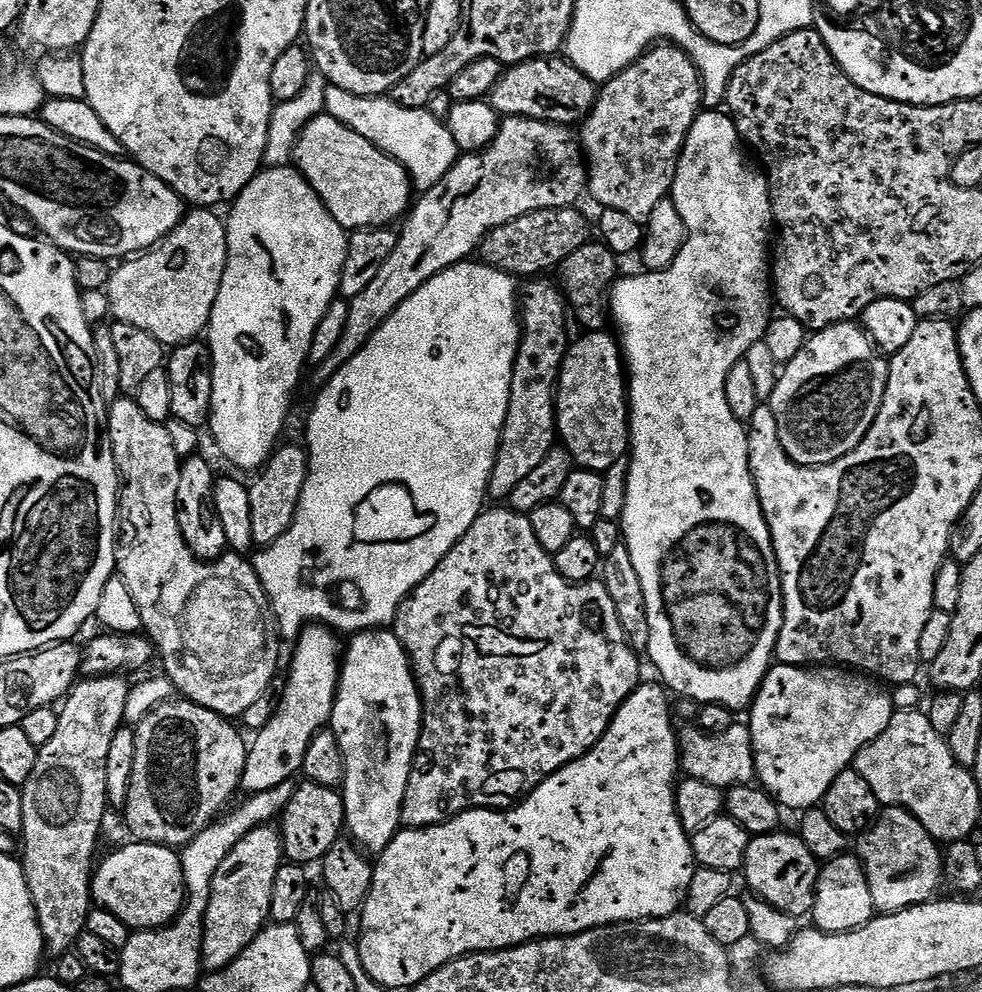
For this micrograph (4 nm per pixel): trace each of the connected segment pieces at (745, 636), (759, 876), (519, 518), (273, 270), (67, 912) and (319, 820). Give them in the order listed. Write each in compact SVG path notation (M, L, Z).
M720 110L701 111L684 140L684 149L680 152L680 161L676 163L676 177L672 180L670 193L670 198L678 206L678 214L682 214L684 223L686 235L682 250L670 267L662 272L644 270L641 271L641 276L621 275L613 284L610 293L610 320L613 325L616 323L615 331L619 333L618 343L626 365L630 429L630 459L626 506L622 517L622 540L628 545L634 570L638 570L638 578L642 578L642 594L646 598L647 614L650 618L650 642L646 655L660 671L659 679L673 693L676 691L677 697L695 700L701 706L720 704L733 710L751 708L764 676L774 663L776 643L784 626L784 587L780 581L780 567L776 561L768 523L762 514L756 484L752 481L752 471L748 469L748 429L745 421L734 418L734 410L730 410L730 402L726 402L726 374L730 374L732 367L747 357L750 346L763 341L768 324L774 319L774 292L770 287L770 248L769 245L768 248L764 245L768 240L768 231L771 233L774 228L768 178L755 163L748 164L743 151L745 152L745 149L731 115Z
M787 830L771 832L765 836L753 836L749 839L746 858L742 869L742 876L748 879L748 884L753 893L761 896L770 906L778 906L786 914L797 918L807 917L816 905L816 883L820 877L821 865L814 854L806 850L806 842L800 840L799 835L792 836Z
M492 506L481 511L480 516L466 530L466 534L442 558L442 562L396 611L394 631L402 646L408 651L412 670L420 689L422 701L422 727L420 741L416 747L416 757L412 763L412 773L406 786L406 798L402 802L400 823L405 829L429 828L435 824L445 824L472 808L494 808L507 810L514 802L540 785L540 781L562 770L579 756L584 756L606 734L616 717L616 709L628 700L628 695L640 687L640 660L637 649L628 643L628 635L618 618L614 598L603 582L571 584L562 574L558 574L556 561L534 538L534 526L530 526L528 516L514 512L507 506Z
M292 166L265 167L257 172L254 179L241 190L231 208L232 217L227 217L226 220L228 261L224 266L222 280L218 286L218 298L214 298L214 306L206 329L206 343L212 354L212 410L207 427L212 428L212 436L216 439L221 454L230 463L237 464L244 472L254 471L253 473L255 473L257 470L263 469L281 443L282 437L280 435L284 432L288 411L292 408L292 395L295 394L296 387L300 384L300 375L303 374L304 368L306 369L308 364L308 351L310 350L310 342L314 338L314 330L318 330L318 322L322 322L322 314L326 314L326 310L331 306L333 300L337 299L340 291L340 275L348 249L349 233L334 219L330 210L326 210L326 206L318 198L316 191Z
M123 675L84 678L68 693L59 709L58 731L48 744L39 749L40 757L34 766L34 774L22 785L24 794L24 831L22 833L22 863L32 904L40 919L43 943L59 958L75 949L80 935L88 927L88 915L92 912L92 878L98 864L96 843L104 828L104 815L110 811L106 786L106 760L110 758L110 744L125 723L128 714L127 684Z
M304 782L297 787L294 798L290 798L290 802L285 806L282 813L282 826L280 825L280 832L284 842L284 855L293 864L302 864L305 866L312 866L312 863L323 861L324 857L328 855L328 851L336 844L341 843L343 833L346 828L346 817L344 814L344 798L337 789L327 788L321 784L314 784L311 782Z

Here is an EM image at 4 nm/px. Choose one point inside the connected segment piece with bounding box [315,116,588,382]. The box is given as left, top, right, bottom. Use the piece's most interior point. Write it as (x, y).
(530, 165)

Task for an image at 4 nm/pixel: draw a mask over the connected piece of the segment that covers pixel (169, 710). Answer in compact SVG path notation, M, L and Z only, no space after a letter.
M173 698L159 704L135 725L134 774L128 791L128 802L122 812L137 841L165 844L168 848L182 850L211 824L217 823L218 817L225 811L223 808L231 802L232 795L241 791L248 761L249 745L246 740L244 744L240 737L241 729L236 729L232 724L235 723L231 719L206 710L192 700Z

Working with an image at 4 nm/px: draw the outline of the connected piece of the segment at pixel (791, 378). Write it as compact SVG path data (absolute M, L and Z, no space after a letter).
M859 323L832 324L813 331L800 353L783 365L770 401L778 438L790 459L816 468L853 452L882 406L888 366L889 361Z

